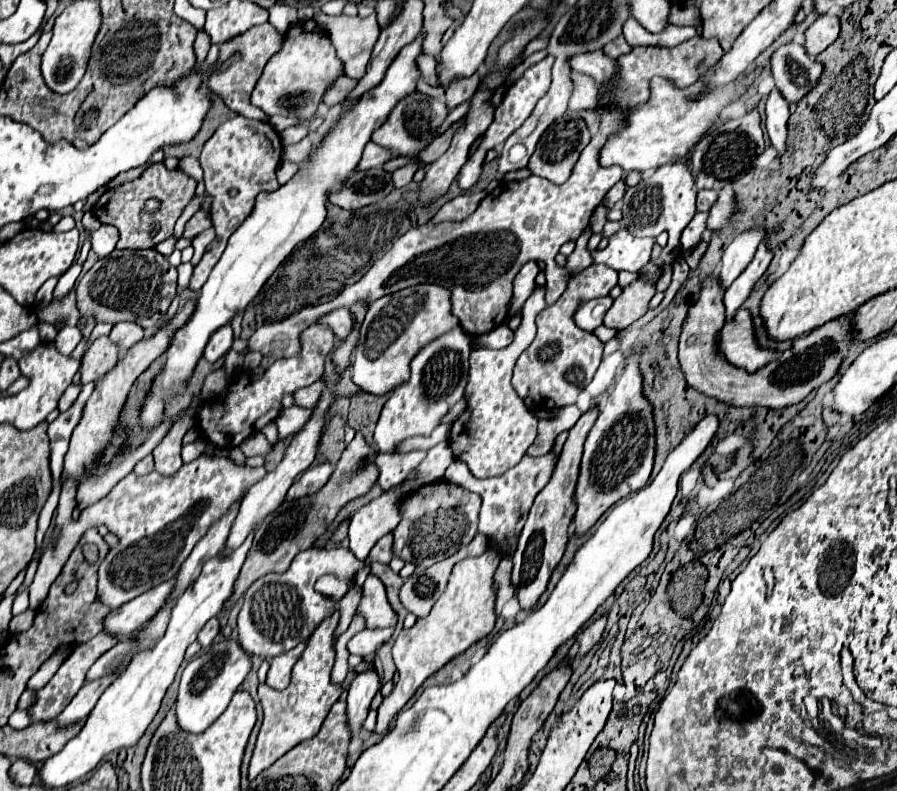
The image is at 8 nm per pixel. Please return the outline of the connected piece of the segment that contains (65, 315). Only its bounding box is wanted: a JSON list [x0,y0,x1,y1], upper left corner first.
[37,288,80,326]

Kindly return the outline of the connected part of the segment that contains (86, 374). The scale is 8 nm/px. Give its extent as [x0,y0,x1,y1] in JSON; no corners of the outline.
[81,337,119,385]

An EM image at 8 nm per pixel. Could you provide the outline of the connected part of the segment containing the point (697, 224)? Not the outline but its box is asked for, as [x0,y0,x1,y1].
[681,213,709,255]

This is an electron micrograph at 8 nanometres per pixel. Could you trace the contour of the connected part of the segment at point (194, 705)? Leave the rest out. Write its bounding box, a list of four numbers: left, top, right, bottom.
[175,639,249,733]

